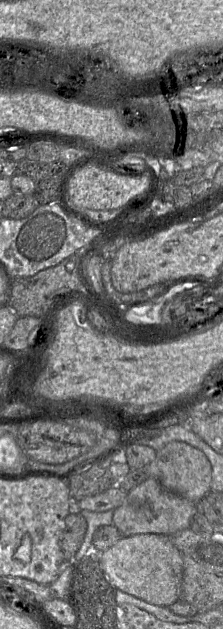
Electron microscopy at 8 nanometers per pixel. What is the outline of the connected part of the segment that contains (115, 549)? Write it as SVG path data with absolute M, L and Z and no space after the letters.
M140 534L121 537L112 547L99 554L99 563L113 588L150 604L169 607L181 598L183 559L170 536Z

